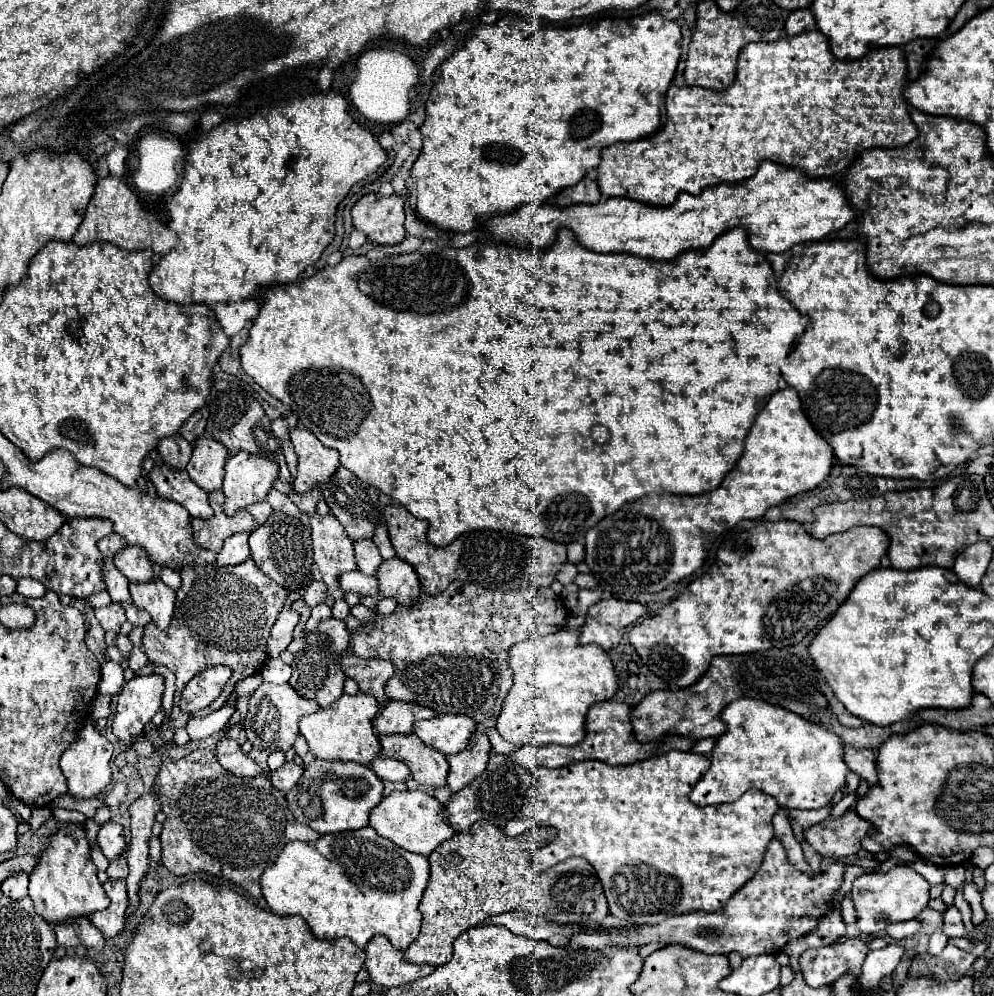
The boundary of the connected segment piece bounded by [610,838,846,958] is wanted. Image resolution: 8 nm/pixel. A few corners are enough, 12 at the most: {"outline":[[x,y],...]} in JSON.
{"outline":[[772,838],[718,912],[610,928],[704,954],[778,954],[814,930],[844,864],[814,878]]}

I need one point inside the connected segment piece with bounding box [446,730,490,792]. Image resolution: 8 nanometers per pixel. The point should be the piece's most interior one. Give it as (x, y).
(466, 765)

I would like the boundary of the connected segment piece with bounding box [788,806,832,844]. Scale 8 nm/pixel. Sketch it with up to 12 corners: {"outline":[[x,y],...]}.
{"outline":[[832,806],[818,810],[790,810],[794,836],[806,842],[804,830],[830,816]]}

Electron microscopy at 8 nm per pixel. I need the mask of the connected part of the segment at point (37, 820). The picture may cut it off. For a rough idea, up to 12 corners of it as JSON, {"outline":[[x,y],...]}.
{"outline":[[48,806],[32,808],[28,820],[30,828],[36,832],[48,818],[52,810]]}

